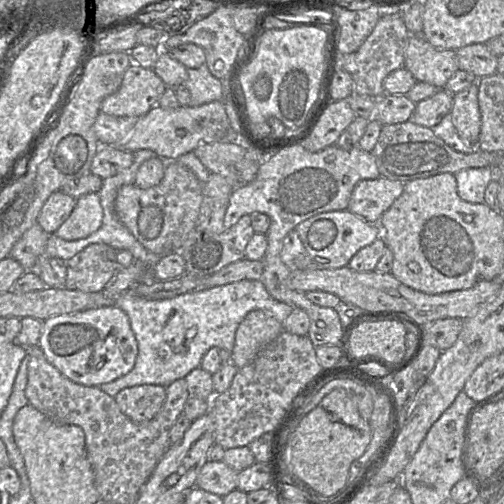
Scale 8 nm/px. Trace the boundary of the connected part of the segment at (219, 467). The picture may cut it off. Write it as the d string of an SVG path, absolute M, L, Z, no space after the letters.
M207 461L196 478L195 486L223 497L237 489L237 474L224 461Z

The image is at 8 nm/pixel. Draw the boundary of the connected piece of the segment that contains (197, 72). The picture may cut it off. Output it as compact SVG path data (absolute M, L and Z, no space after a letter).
M206 63L198 68L187 69L188 78L183 83L190 92L190 106L200 106L212 101L224 100L224 89L220 79L215 78Z

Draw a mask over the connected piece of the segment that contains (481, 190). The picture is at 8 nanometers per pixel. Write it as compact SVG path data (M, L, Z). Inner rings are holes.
M491 167L467 168L453 174L461 199L471 203L484 203L485 189L491 182Z

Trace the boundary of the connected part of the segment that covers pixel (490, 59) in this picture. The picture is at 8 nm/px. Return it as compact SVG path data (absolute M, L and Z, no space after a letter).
M471 44L456 50L460 70L482 78L497 73L498 57L486 44Z

